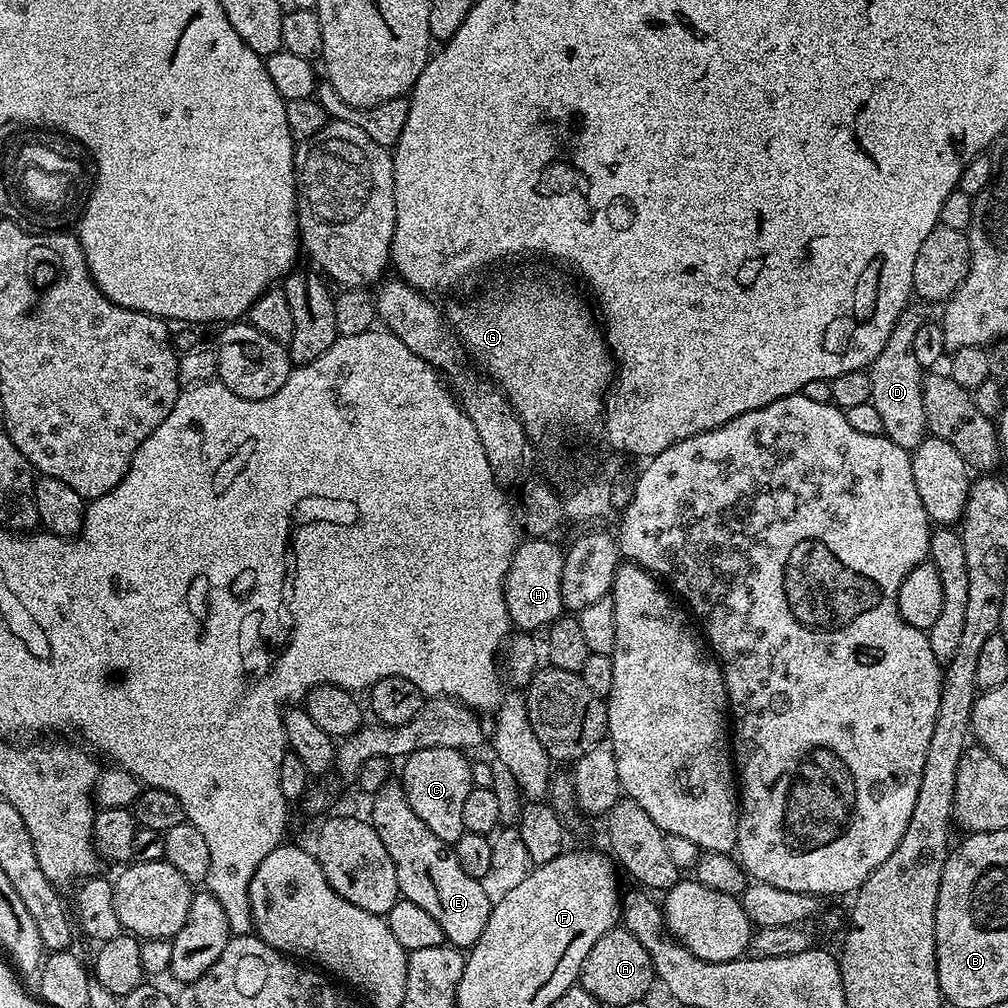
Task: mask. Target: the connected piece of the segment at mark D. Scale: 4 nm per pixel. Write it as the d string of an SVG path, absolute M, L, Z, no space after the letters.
M915 306L905 308L904 313L894 322L894 330L890 330L890 338L886 338L886 346L882 346L882 354L874 358L874 362L867 369L872 387L870 403L874 410L882 417L884 435L889 436L898 446L914 449L929 435L926 406L924 405L924 377L925 369L920 367L918 358L914 358L914 338L918 330L926 322Z

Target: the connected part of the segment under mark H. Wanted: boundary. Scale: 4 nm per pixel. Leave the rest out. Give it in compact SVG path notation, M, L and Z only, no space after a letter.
M536 538L540 540L524 540L521 539L516 545L514 554L510 558L510 570L506 570L506 578L504 579L504 597L506 598L506 610L508 611L509 621L513 625L516 624L521 633L535 633L535 628L540 630L547 629L549 624L560 619L565 611L562 602L562 562L564 561L564 552L554 541L548 540L552 538Z

